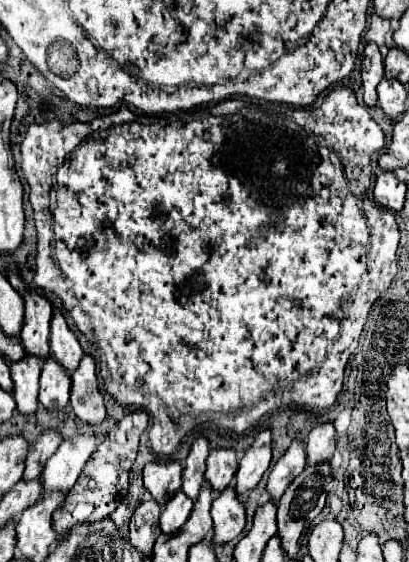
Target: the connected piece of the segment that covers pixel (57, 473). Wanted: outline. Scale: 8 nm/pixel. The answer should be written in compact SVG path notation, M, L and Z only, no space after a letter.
M77 435L71 439L65 439L55 455L45 463L45 469L41 473L43 493L63 493L75 485L77 477L81 475L85 463L97 449L95 437Z

